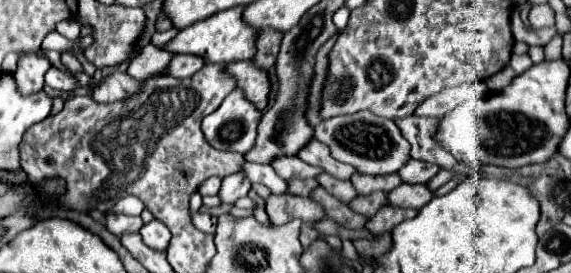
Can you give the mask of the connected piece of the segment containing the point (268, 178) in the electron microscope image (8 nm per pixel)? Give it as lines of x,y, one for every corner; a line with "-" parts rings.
244,162
242,170
246,172
248,180
252,184
264,184
270,188
272,194
288,194
288,182
282,180
274,168
270,164
250,164
250,162

